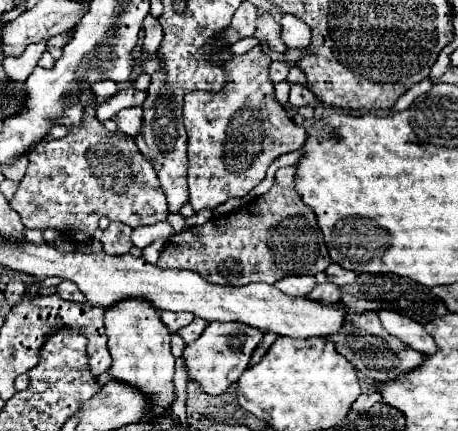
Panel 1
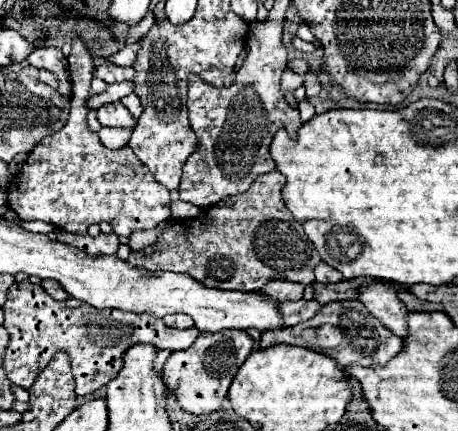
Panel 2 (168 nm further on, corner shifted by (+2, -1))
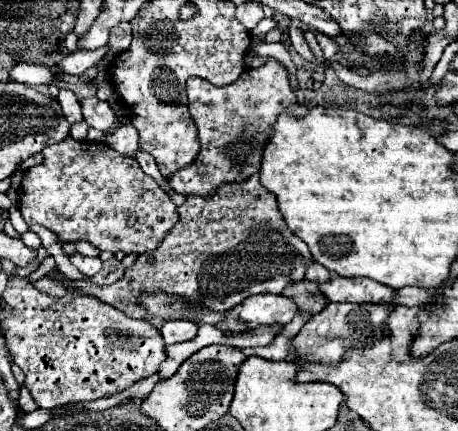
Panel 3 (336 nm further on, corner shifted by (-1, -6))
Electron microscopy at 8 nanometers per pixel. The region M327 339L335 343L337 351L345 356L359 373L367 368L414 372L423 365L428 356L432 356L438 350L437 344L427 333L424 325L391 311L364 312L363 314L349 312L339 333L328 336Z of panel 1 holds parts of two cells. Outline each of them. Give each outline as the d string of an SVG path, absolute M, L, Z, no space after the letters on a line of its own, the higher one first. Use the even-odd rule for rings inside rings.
M391 311L377 312L377 317L389 334L401 340L403 344L426 354L427 357L432 356L438 350L432 336L427 333L424 325L419 324L419 322L414 322L407 316Z
M349 312L347 320L343 324L338 334L328 336L328 340L335 343L337 351L349 360L350 364L355 367L359 373L364 372L367 368L377 368L377 370L399 370L401 372L414 372L415 369L421 367L426 354L422 354L407 344L403 344L401 340L392 336L383 328L381 321L375 312L364 312L363 314L354 314Z

